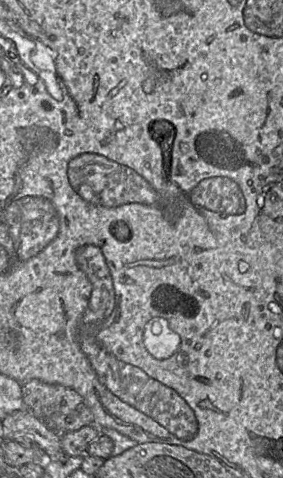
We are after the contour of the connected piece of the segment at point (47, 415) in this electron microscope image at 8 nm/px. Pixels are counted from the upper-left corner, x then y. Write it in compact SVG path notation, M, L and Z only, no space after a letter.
M33 379L22 384L25 408L59 434L92 425L93 414L75 390Z

